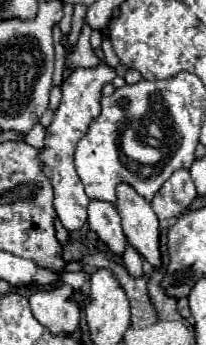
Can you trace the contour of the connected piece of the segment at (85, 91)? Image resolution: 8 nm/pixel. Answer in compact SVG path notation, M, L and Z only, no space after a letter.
M101 61L93 69L75 69L75 73L71 73L71 77L63 81L63 99L59 103L59 109L57 109L53 123L47 127L41 163L45 167L45 175L49 175L49 179L53 179L55 209L57 209L58 219L70 232L80 230L83 223L86 223L87 205L89 205L89 197L87 197L83 183L81 183L81 179L75 171L75 165L73 165L75 145L87 133L89 123L99 117L99 113L101 113L101 89L113 77L115 77L115 69L109 67L105 61Z

